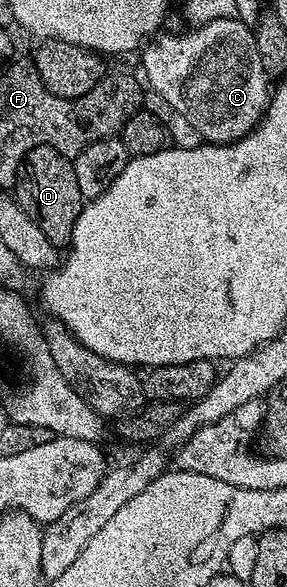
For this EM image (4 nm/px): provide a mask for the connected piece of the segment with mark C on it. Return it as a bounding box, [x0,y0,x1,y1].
[143,16,270,144]

